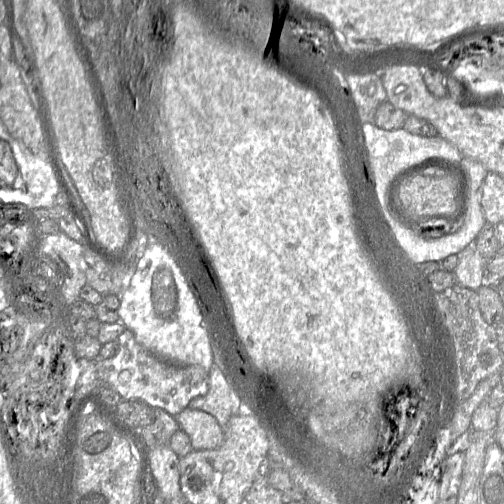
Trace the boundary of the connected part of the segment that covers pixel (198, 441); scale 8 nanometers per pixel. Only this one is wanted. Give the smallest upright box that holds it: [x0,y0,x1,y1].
[175,407,224,450]

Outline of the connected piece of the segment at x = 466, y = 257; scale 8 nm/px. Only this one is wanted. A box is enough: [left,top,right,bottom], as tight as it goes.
[452,240,488,291]

